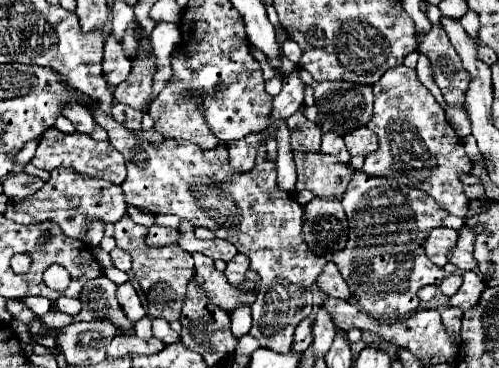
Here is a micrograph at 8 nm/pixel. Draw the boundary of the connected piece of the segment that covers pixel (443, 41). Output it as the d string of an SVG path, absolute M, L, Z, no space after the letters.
M433 25L431 31L419 39L419 51L431 59L433 77L441 87L445 101L453 107L463 109L471 75L463 69L463 63L441 25Z

